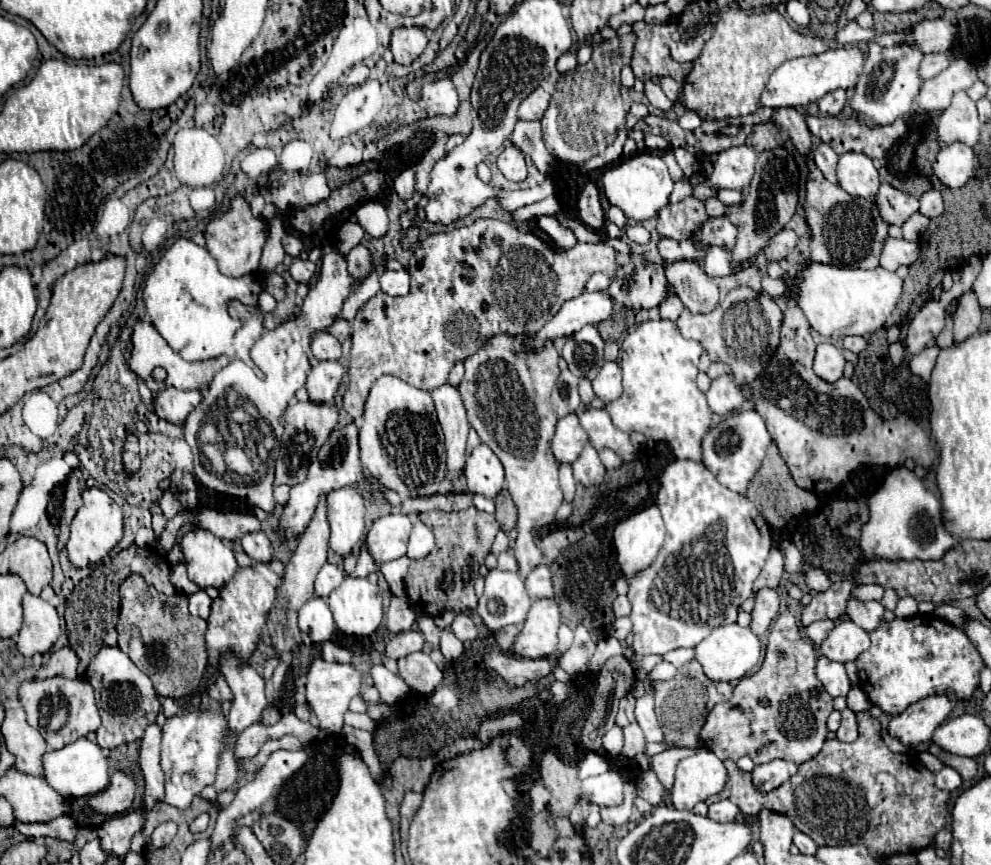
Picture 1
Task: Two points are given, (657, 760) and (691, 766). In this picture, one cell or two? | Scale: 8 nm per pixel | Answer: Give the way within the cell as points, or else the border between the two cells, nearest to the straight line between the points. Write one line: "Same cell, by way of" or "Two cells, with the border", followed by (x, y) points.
Two cells, with the border (670, 792), (673, 787), (673, 778), (675, 775), (677, 764), (682, 759), (699, 753), (699, 748)

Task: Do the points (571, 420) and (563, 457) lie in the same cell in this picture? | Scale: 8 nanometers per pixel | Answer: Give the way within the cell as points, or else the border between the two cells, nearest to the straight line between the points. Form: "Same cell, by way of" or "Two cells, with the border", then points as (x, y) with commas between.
Same cell, by way of (571, 439)

